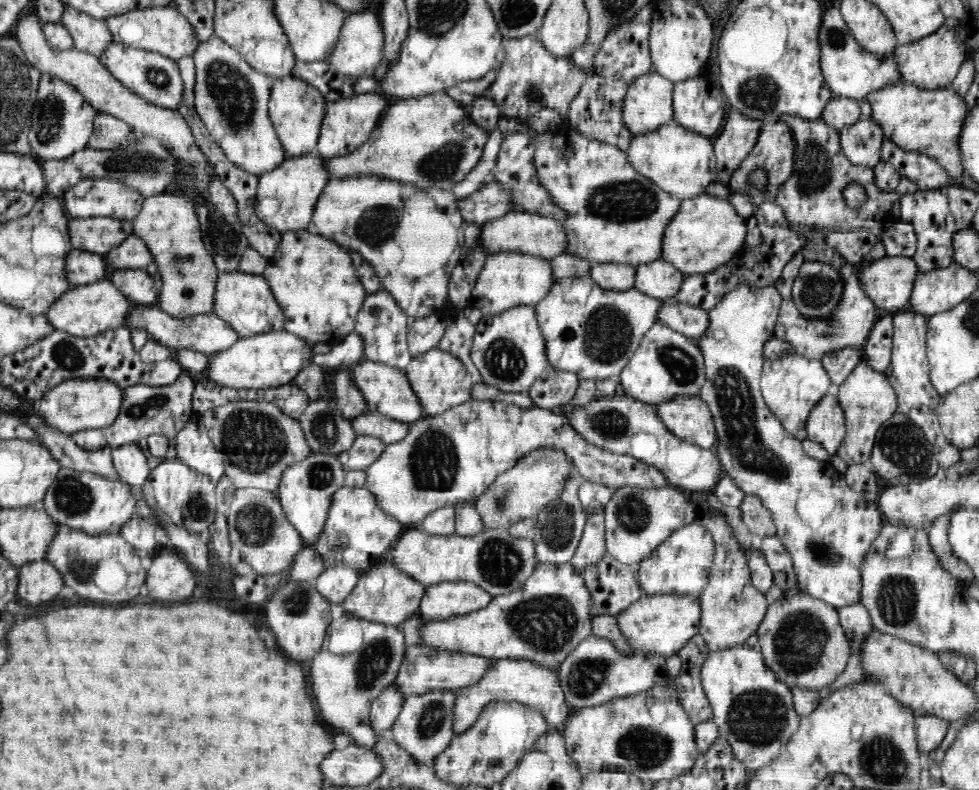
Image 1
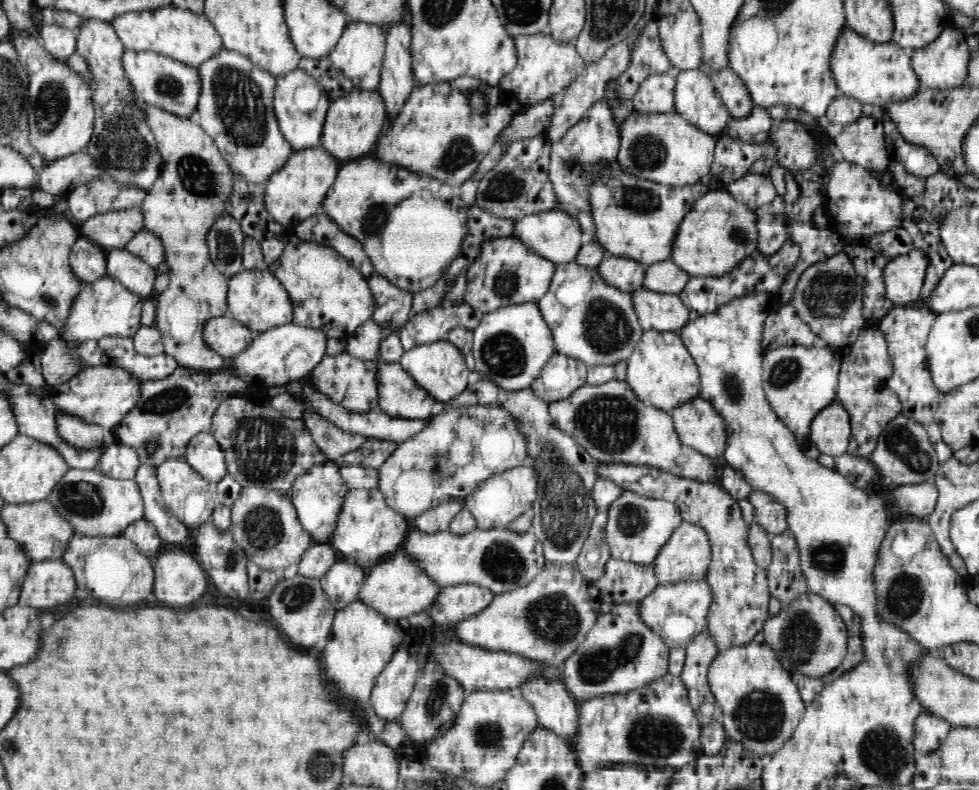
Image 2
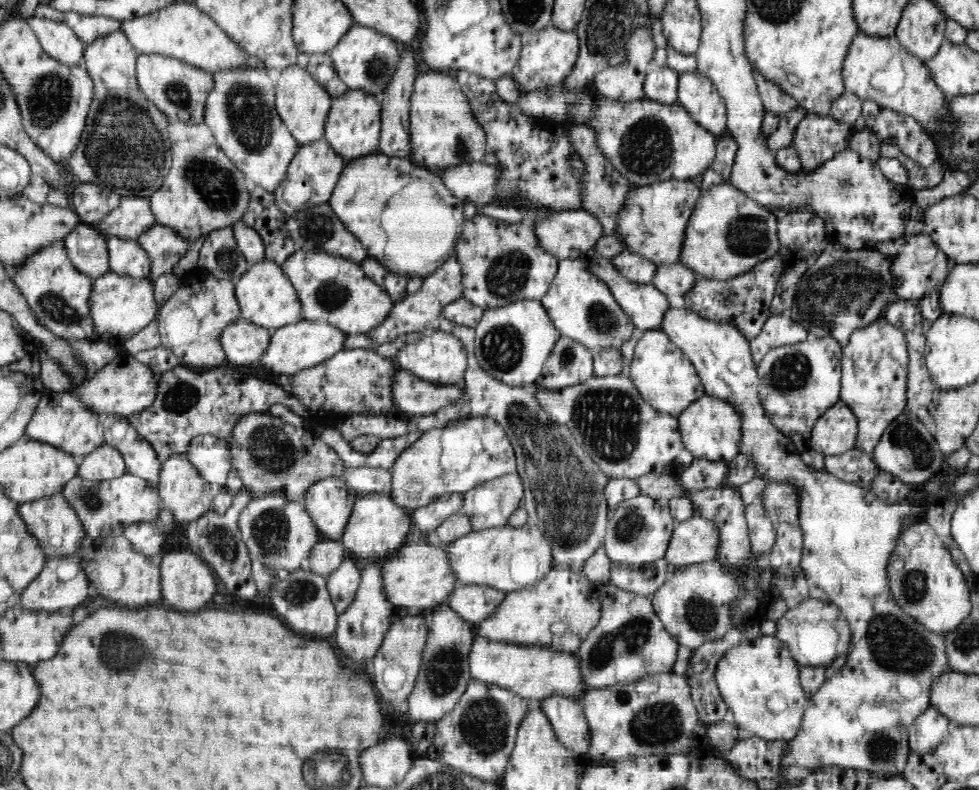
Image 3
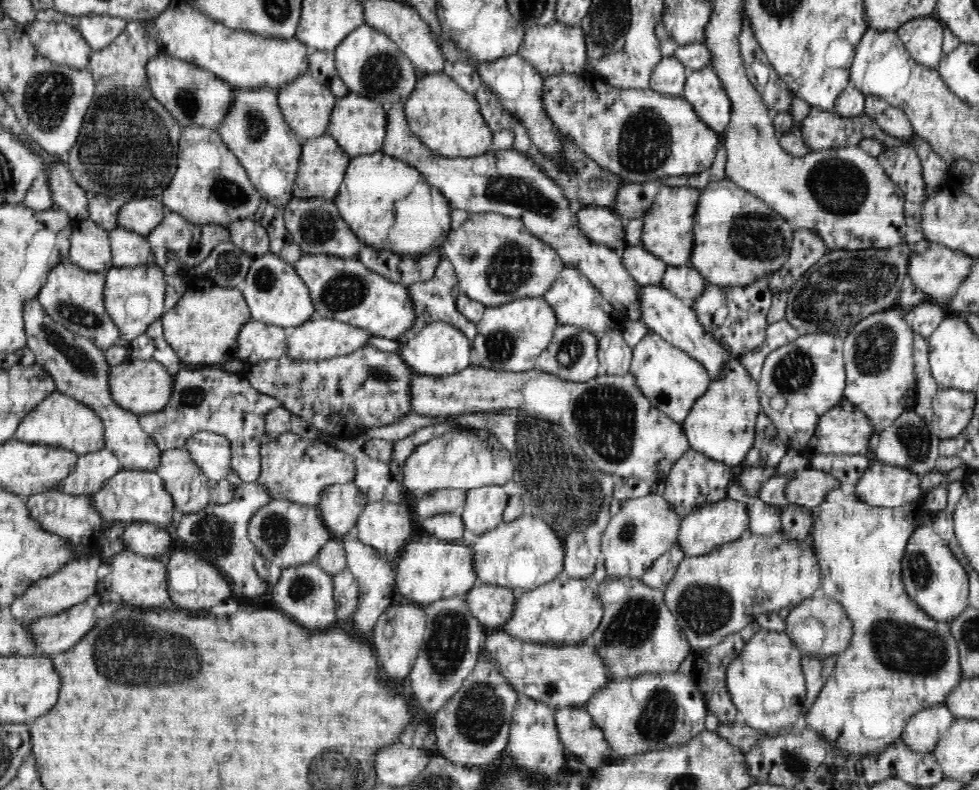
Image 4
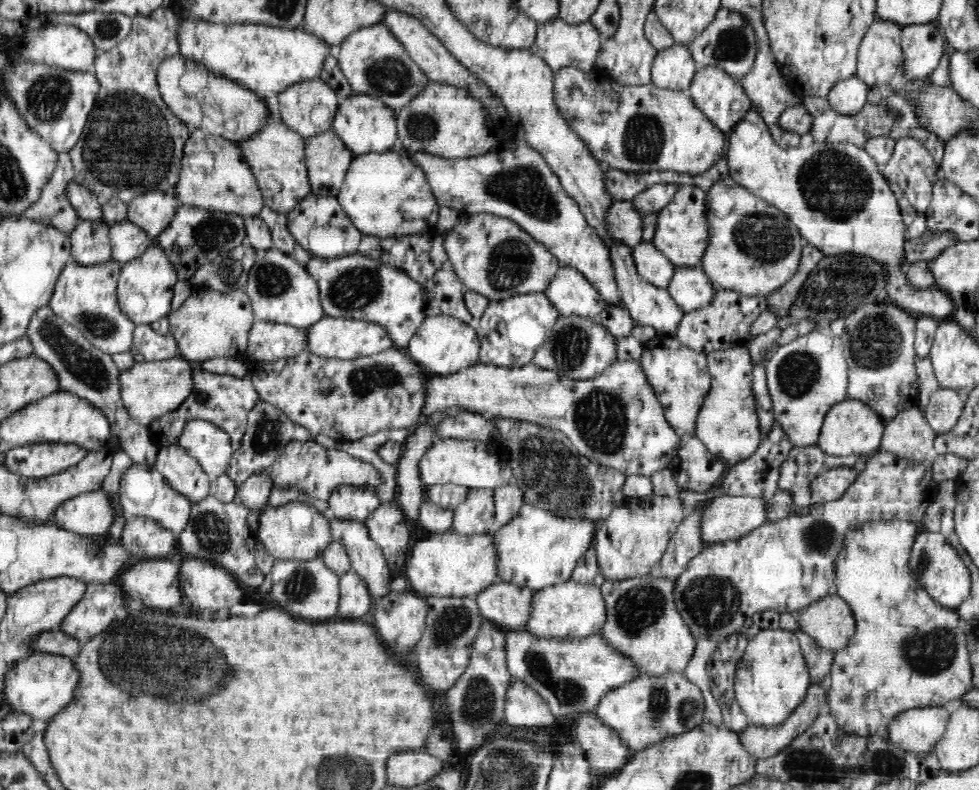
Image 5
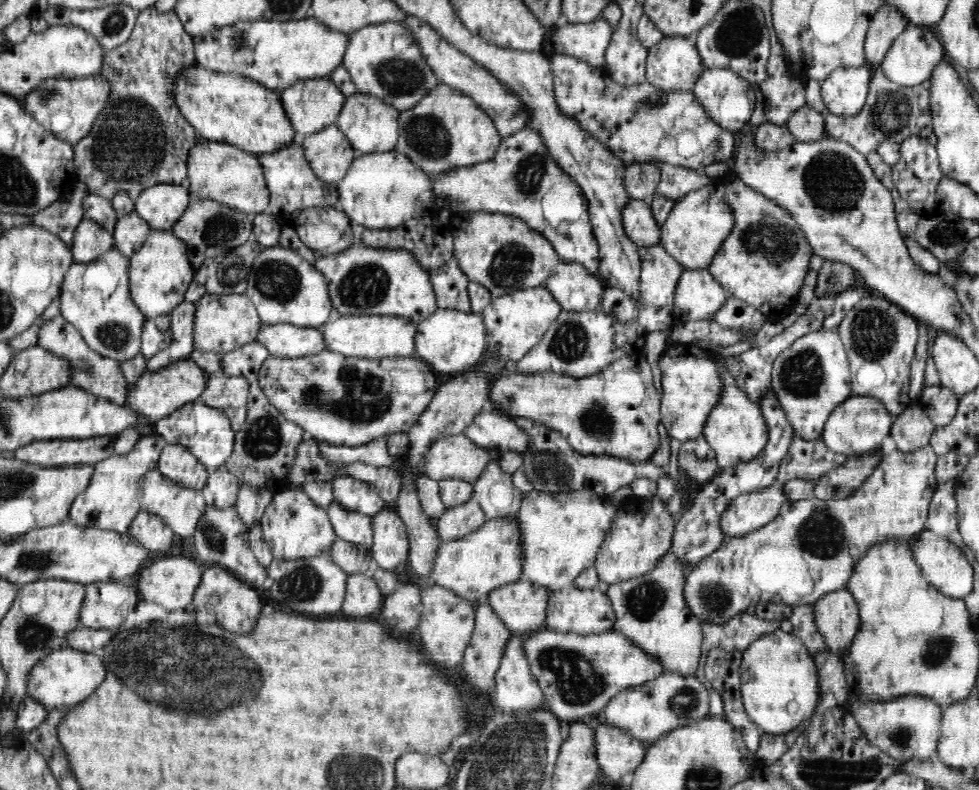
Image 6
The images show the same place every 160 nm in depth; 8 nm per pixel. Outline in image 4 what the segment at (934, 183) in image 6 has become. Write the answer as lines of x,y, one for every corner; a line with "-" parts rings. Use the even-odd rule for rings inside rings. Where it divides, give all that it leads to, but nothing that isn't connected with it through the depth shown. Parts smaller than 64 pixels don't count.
905,145
887,148
877,157
885,173
902,189
905,200
921,205
931,184
922,176
922,161
916,149

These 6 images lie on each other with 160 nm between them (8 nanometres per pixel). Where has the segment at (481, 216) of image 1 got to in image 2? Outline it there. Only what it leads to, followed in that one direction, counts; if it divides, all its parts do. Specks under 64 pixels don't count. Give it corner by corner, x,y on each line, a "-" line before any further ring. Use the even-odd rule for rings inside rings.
545,132
529,139
510,141
503,148
503,157
480,180
475,204
505,219
518,219
533,213
556,210
552,181
548,178
553,143

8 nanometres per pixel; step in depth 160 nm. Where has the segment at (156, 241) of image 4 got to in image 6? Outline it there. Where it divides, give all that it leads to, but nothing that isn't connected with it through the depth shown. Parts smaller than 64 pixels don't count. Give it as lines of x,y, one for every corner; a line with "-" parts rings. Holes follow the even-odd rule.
193,198
186,206
180,220
170,229
175,238
184,243
185,254
197,271
205,262
221,256
223,251
231,250
244,244
253,235
253,215
230,209
227,205
212,199

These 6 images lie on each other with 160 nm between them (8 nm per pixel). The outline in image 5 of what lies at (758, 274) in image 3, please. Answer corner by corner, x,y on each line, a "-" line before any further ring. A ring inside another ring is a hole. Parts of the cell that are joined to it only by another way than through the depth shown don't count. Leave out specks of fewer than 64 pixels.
716,289
714,298
708,302
708,306
685,313
675,338
684,346
704,354
742,345
748,347
754,338
750,336
751,324
766,310
767,299
763,296
744,296
739,292

